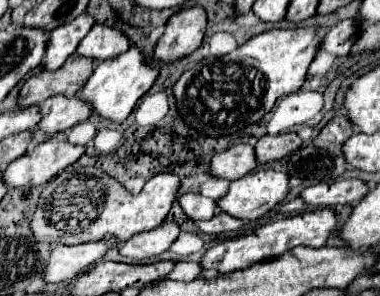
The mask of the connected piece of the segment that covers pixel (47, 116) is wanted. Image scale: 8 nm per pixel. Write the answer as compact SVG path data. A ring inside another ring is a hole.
M52 96L44 104L40 104L40 116L42 120L34 126L32 134L40 130L46 134L46 138L52 138L56 132L70 130L78 122L88 120L92 116L92 108L88 108L88 104L84 104L76 96Z

